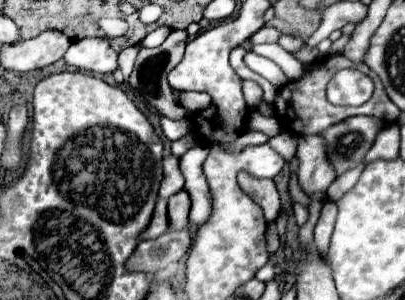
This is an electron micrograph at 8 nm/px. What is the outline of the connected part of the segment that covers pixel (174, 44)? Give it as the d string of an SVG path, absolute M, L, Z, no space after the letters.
M173 30L173 32L169 34L169 38L167 38L161 46L157 46L157 48L141 48L141 52L137 54L137 60L135 60L135 68L133 68L131 76L129 76L129 84L131 84L133 88L137 88L137 90L145 96L145 100L147 100L149 104L153 104L163 116L173 118L173 120L185 120L185 118L191 116L191 114L183 114L183 112L187 112L187 110L185 110L181 104L173 102L173 92L171 92L169 82L167 82L167 74L169 74L171 68L175 68L175 66L181 62L181 58L183 58L185 44L187 44L187 32L185 32L185 30Z

